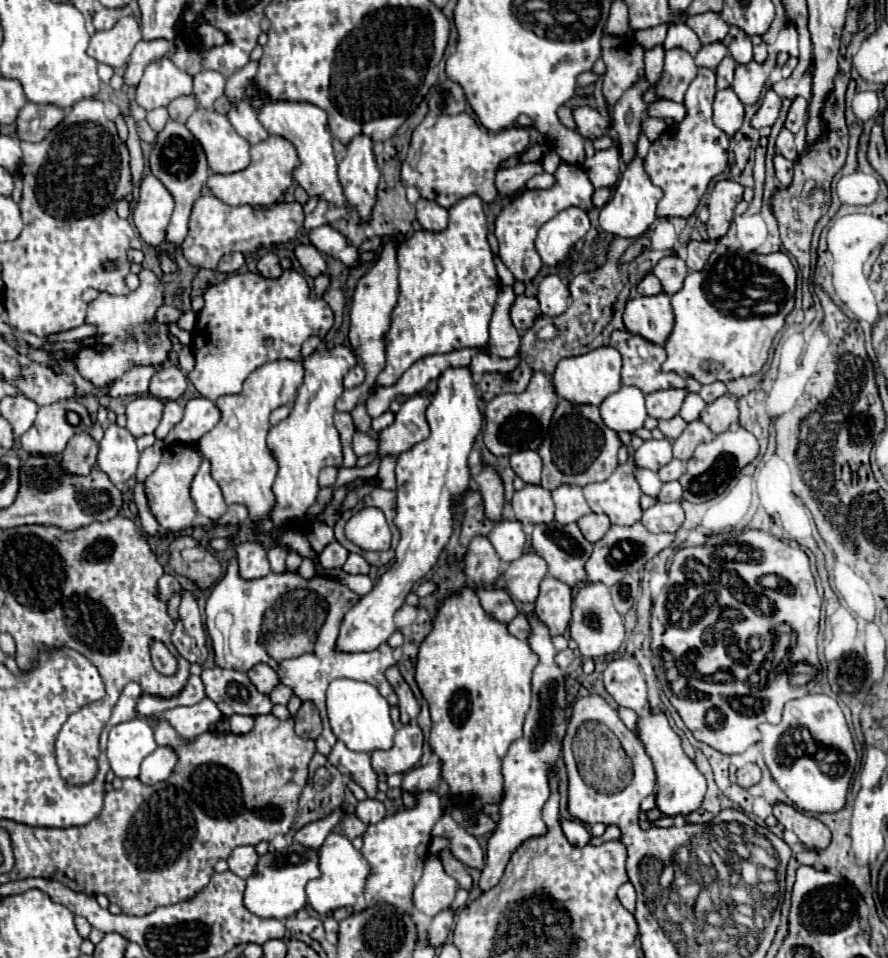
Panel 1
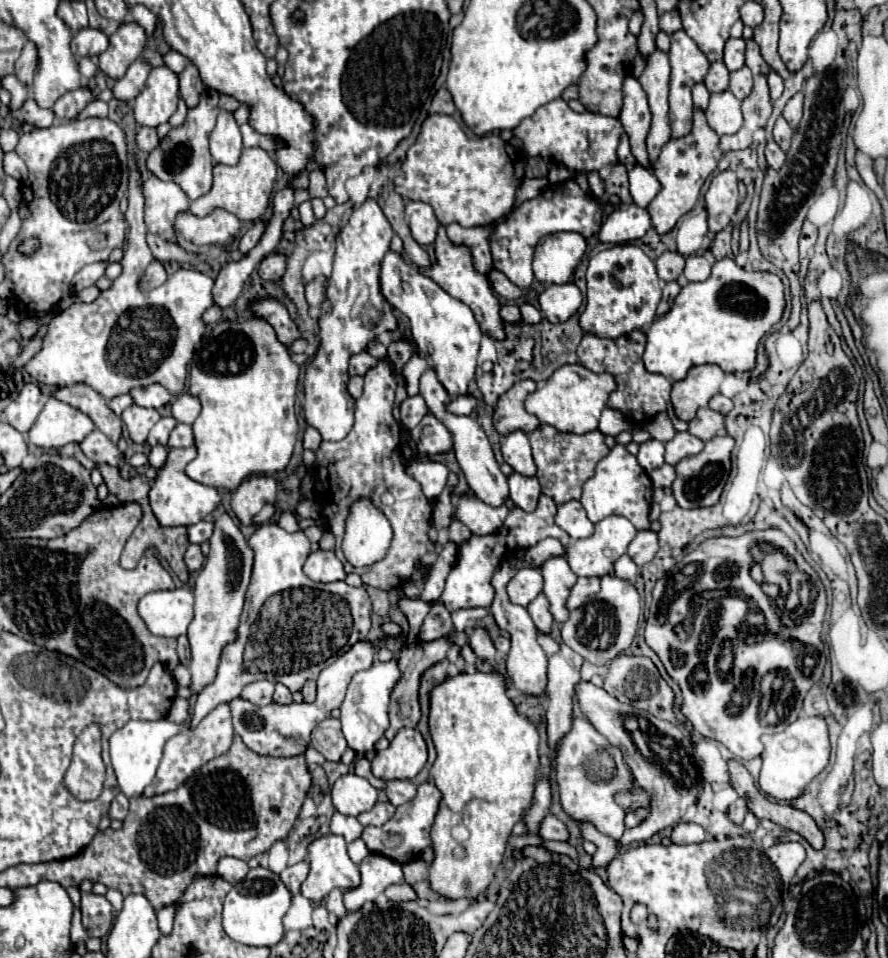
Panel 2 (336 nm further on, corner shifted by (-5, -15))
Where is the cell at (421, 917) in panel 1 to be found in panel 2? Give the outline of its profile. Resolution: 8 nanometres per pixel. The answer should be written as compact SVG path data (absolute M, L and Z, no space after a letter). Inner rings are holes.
M393 884L391 888L387 888L387 892L383 892L389 900L393 902L401 902L401 900L417 900L415 890L409 884Z

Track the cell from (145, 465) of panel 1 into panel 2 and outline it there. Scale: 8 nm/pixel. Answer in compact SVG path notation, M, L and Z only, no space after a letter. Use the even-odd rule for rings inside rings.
M159 445L151 448L148 455L149 465L154 468L160 468L166 461L168 452L165 448L159 447Z

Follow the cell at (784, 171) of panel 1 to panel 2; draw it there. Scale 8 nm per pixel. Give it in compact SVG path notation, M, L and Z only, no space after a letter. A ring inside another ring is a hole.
M769 140L767 148L765 148L765 158L767 158L767 164L773 170L779 170L783 166L783 162L785 162L785 152L775 144L775 140Z

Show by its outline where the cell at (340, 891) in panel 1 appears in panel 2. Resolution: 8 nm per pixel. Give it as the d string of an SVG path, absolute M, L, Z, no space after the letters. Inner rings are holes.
M325 834L317 840L313 840L307 846L307 860L309 860L309 876L305 878L305 882L301 884L301 894L313 902L321 902L333 888L355 888L359 886L359 868L351 862L349 854L347 854L347 842L343 840L343 836L335 836L335 834Z

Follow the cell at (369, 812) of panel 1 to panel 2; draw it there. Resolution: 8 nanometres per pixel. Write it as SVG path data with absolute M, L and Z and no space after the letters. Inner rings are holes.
M377 802L371 810L361 812L357 820L363 826L383 826L387 820L391 820L393 814L395 814L395 806L391 802Z

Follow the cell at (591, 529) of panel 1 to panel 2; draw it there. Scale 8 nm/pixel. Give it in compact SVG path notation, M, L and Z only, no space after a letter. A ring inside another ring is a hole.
M607 516L607 518L603 518L603 520L599 520L595 524L593 536L583 538L583 540L575 540L567 548L567 562L569 562L571 570L577 576L587 576L587 578L591 578L591 576L595 576L595 578L607 576L607 574L611 574L615 560L621 554L627 552L627 546L635 538L635 534L637 534L637 530L627 518L623 518L623 516Z

